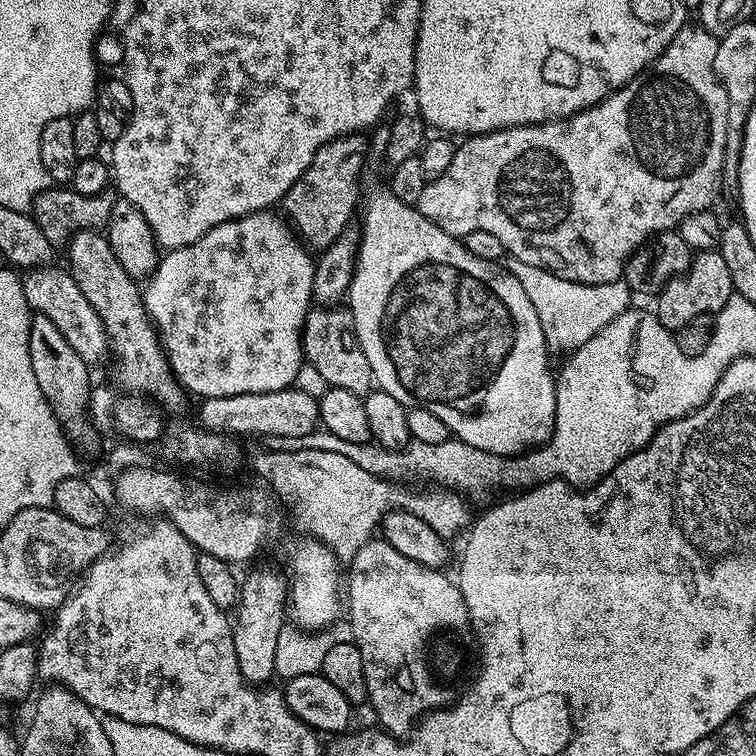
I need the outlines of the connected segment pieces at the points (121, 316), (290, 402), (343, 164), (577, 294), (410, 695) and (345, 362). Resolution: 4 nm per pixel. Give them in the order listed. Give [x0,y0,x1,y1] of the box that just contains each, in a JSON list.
[[66,230,186,409],[197,387,320,438],[283,134,368,249],[506,256,634,354],[346,538,474,738],[302,306,374,396]]

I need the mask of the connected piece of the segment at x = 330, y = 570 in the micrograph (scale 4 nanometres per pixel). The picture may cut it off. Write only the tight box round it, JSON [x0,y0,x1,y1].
[288,538,342,630]

